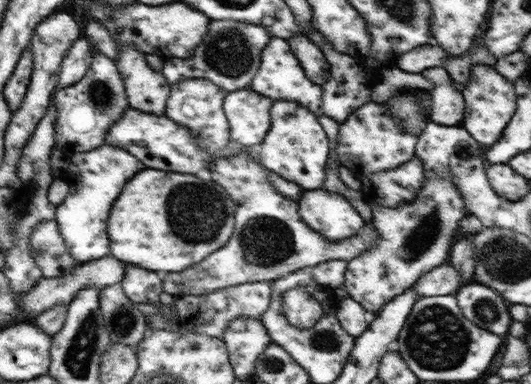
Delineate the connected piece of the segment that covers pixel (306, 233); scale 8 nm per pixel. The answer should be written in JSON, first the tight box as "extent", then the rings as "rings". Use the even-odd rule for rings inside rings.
{"extent":[163,153,377,296],"rings":[[[237,153],[235,157],[215,159],[209,169],[212,173],[211,180],[223,186],[231,201],[235,203],[233,236],[227,244],[217,249],[215,253],[211,253],[209,257],[205,257],[201,263],[185,271],[169,273],[163,279],[163,291],[169,295],[200,296],[233,285],[259,281],[272,282],[295,270],[324,261],[334,259],[349,261],[363,251],[369,250],[377,240],[377,231],[369,222],[358,235],[339,244],[326,241],[315,229],[311,229],[305,221],[301,221],[298,202],[277,193],[275,185],[267,181],[267,169],[261,163],[253,161],[249,153]]]}

